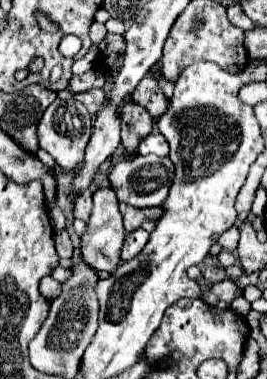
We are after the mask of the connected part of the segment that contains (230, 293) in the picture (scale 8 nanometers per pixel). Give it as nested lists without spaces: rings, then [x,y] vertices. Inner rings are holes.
[[[226,278],[226,280],[222,280],[222,282],[218,282],[218,284],[214,284],[212,288],[210,288],[210,296],[206,298],[206,302],[208,304],[214,304],[216,306],[216,302],[226,302],[226,304],[232,304],[232,300],[236,300],[236,298],[240,298],[244,294],[244,290],[234,282],[234,280],[230,280],[230,278]]]

